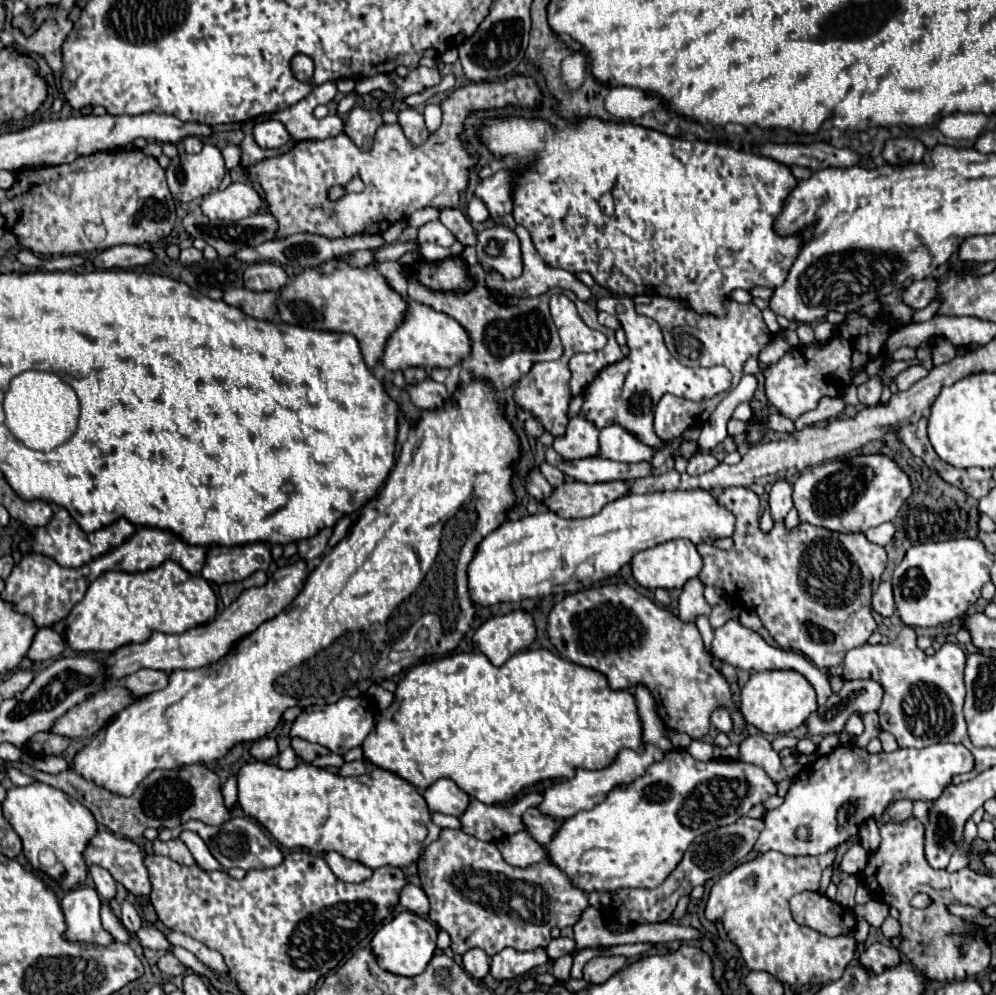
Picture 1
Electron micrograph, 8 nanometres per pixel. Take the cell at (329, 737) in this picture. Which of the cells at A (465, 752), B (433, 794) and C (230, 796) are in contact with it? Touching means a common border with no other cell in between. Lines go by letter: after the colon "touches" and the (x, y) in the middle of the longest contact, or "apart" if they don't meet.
A: touches (371, 730)
B: apart
C: apart

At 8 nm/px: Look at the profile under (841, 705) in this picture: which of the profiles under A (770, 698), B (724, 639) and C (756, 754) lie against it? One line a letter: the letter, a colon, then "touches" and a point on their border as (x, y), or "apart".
A: touches (812, 713)
B: touches (825, 701)
C: apart

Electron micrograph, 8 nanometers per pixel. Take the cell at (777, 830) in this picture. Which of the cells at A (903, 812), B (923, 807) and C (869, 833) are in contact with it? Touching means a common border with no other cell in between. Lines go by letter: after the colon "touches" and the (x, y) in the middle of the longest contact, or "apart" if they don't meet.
A: touches (898, 800)
B: touches (921, 800)
C: touches (865, 821)

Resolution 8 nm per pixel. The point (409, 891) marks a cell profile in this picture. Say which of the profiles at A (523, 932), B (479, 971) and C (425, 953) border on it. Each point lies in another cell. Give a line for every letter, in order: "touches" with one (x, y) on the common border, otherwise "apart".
A: touches (428, 900)
B: apart
C: touches (415, 913)

